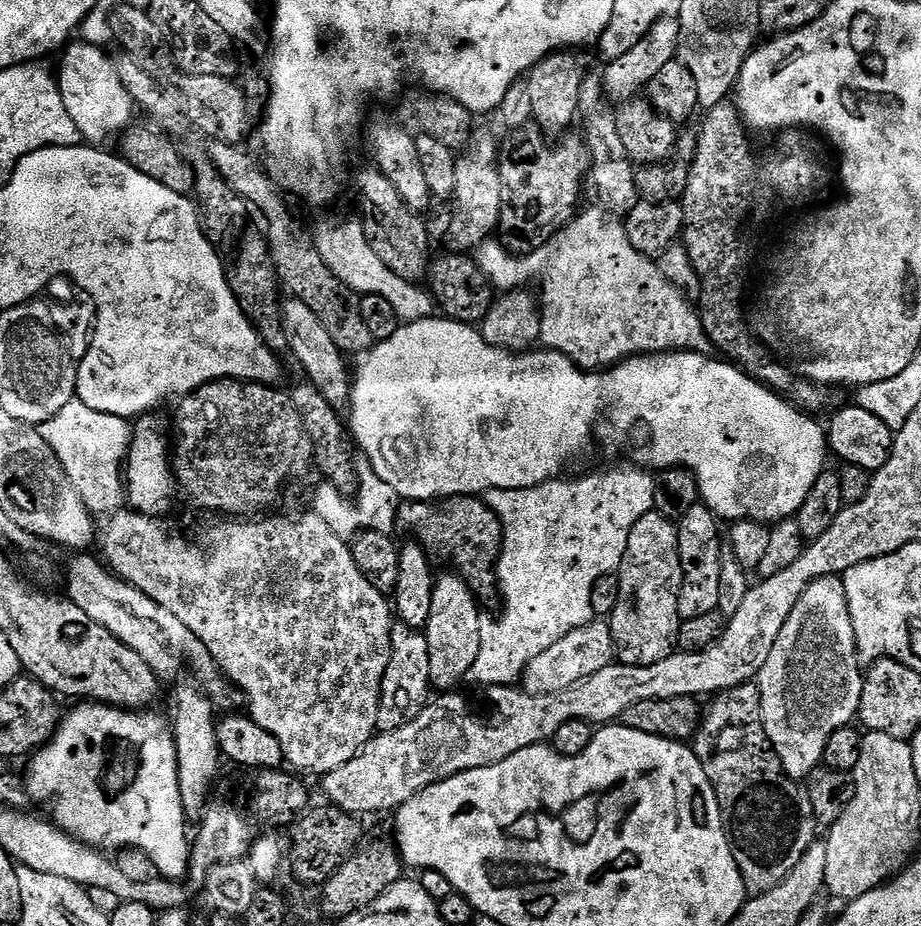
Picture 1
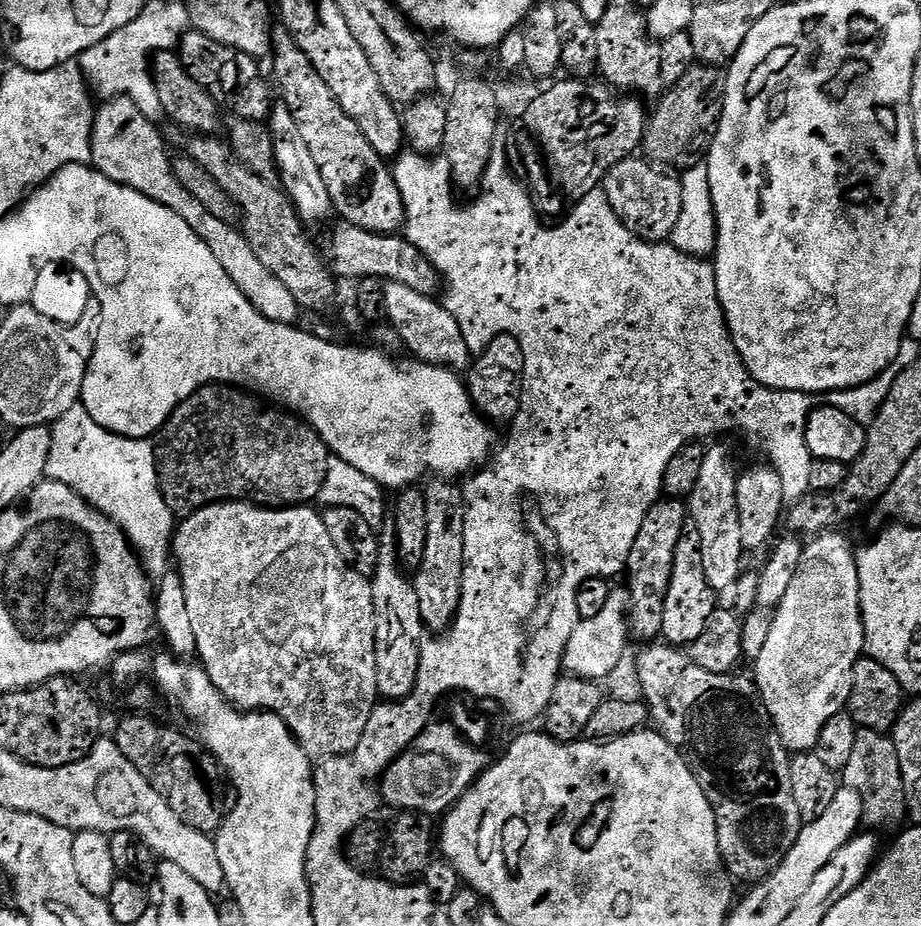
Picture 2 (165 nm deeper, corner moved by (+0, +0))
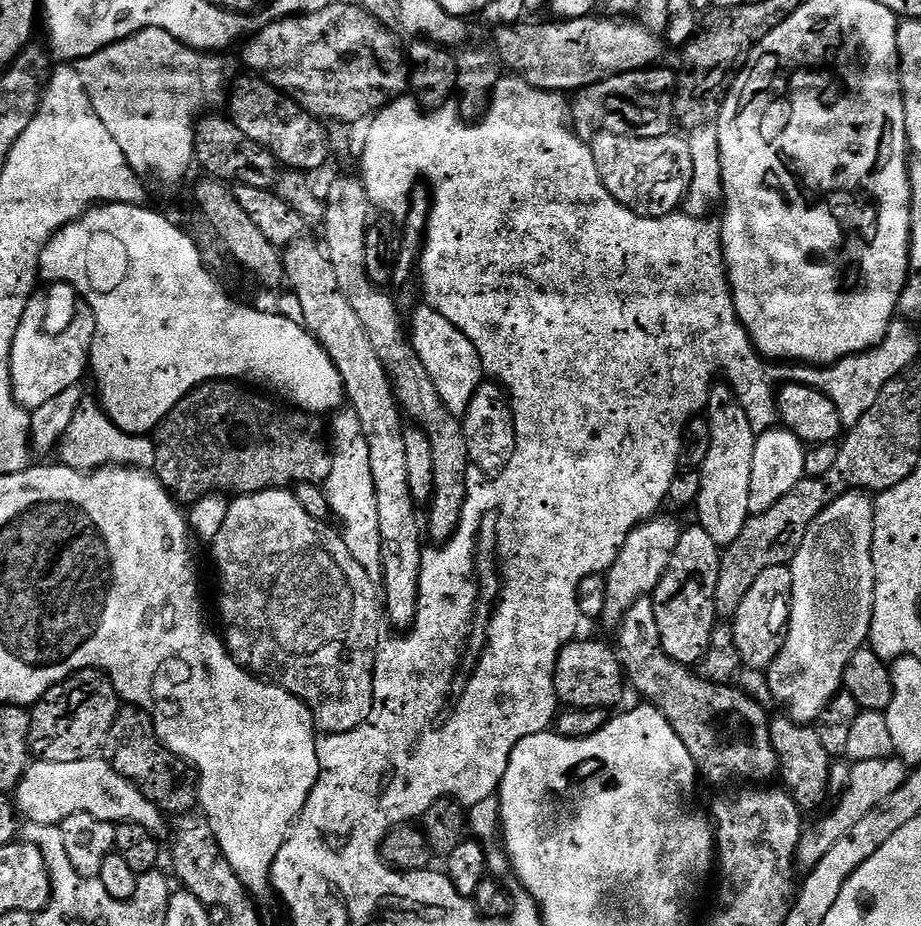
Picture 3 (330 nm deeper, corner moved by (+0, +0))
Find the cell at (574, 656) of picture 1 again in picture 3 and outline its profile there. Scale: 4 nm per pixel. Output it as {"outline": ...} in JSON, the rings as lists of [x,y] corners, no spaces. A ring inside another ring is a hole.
{"outline":[[[660,514],[651,520],[644,521],[628,535],[626,542],[620,547],[620,556],[606,573],[608,589],[603,623],[619,625],[620,619],[623,618],[626,610],[630,610],[634,602],[651,597],[656,591],[658,582],[670,566],[682,531],[681,525],[676,525],[670,517],[672,516],[668,514]]]}

